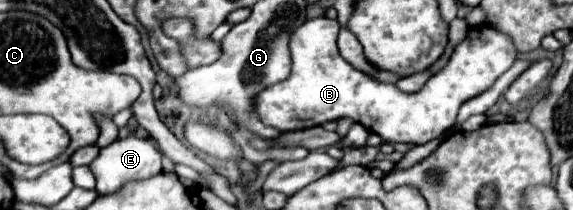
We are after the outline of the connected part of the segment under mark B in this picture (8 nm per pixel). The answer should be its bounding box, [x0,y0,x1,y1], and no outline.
[252,16,518,144]

